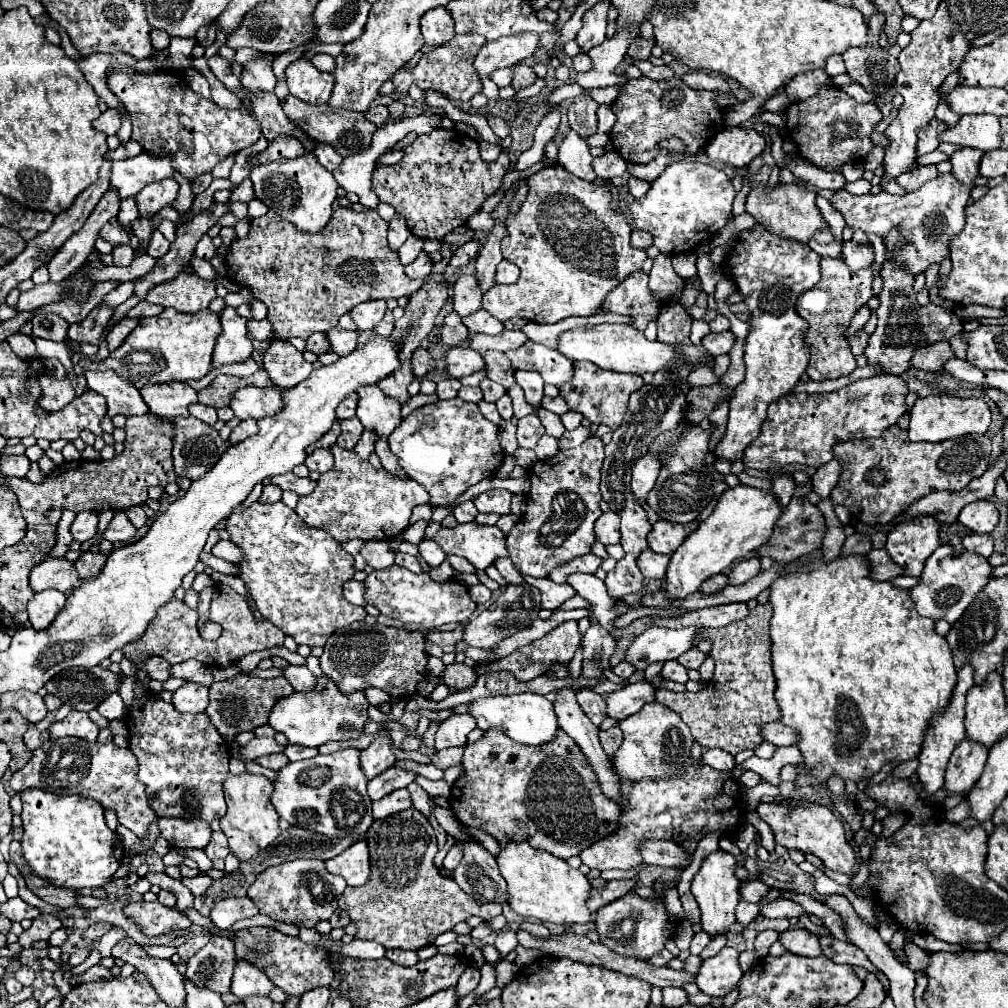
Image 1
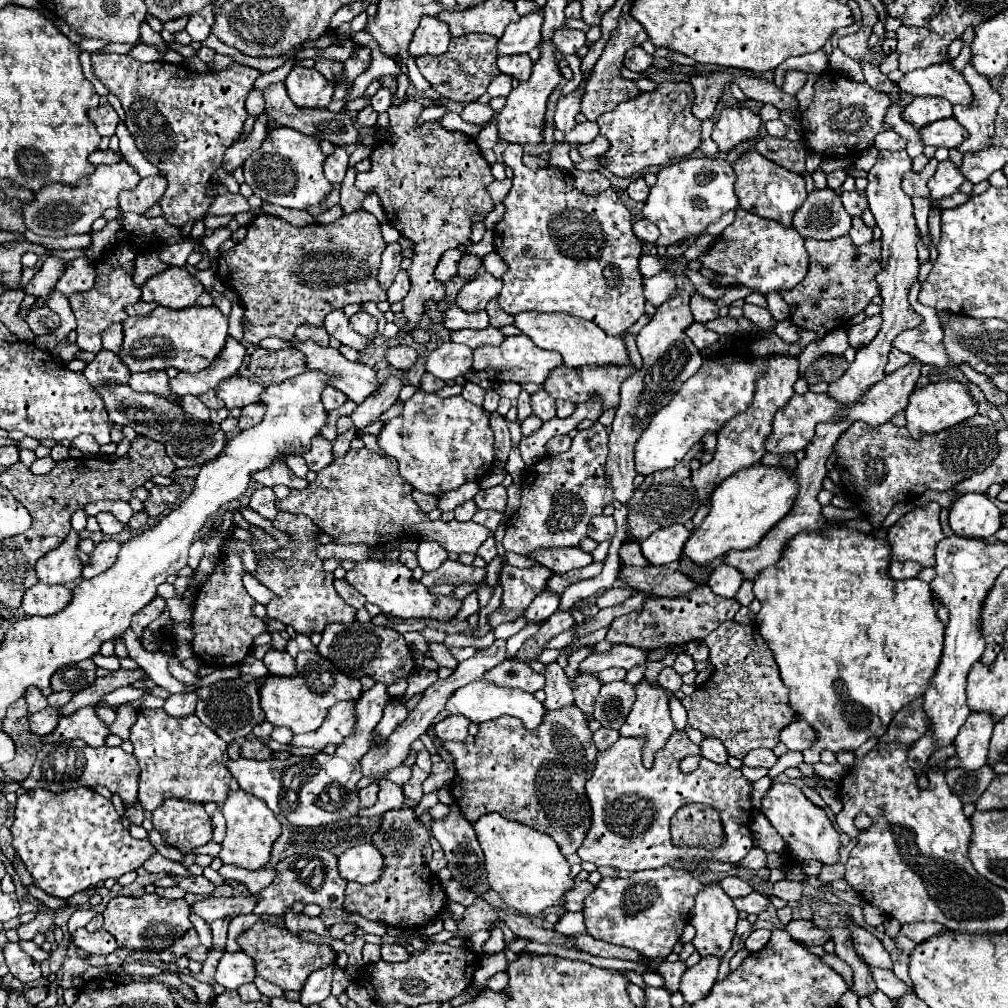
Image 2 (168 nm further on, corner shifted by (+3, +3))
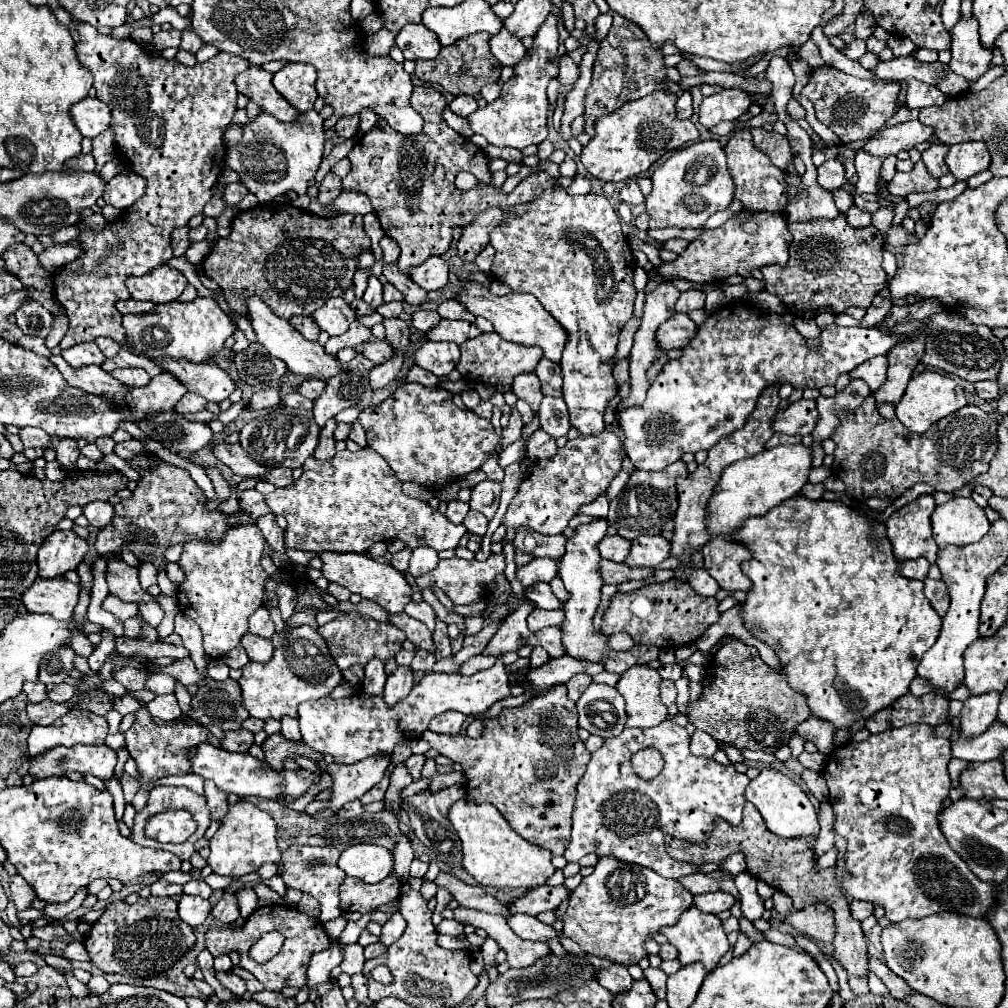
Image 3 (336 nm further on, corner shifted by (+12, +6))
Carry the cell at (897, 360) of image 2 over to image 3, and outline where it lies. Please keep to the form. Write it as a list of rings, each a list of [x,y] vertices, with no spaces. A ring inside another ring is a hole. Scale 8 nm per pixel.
[[[875,356],[863,362],[859,368],[855,368],[849,376],[865,380],[869,388],[875,392],[885,382],[885,370],[887,370],[887,356]]]

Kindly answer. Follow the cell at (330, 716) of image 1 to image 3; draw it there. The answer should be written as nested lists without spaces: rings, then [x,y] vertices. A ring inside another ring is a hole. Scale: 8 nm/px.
[[[299,626],[291,630],[285,642],[279,648],[275,648],[271,662],[267,664],[249,662],[243,668],[243,676],[239,680],[243,690],[243,706],[251,716],[261,720],[267,718],[281,720],[283,716],[297,718],[297,706],[301,702],[329,696],[333,688],[339,686],[341,682],[343,682],[341,670],[331,658],[325,640],[311,626]]]

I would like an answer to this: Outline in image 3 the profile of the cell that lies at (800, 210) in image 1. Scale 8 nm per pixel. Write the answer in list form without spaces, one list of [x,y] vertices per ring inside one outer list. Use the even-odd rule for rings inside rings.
[[[737,130],[731,140],[725,146],[727,154],[727,166],[735,182],[735,198],[751,212],[767,210],[767,212],[783,212],[787,206],[787,180],[785,172],[779,170],[767,154],[759,152],[751,144],[751,132],[749,130]]]

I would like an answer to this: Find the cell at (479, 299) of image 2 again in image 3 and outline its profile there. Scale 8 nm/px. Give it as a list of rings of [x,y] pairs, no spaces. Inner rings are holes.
[[[451,298],[439,304],[437,312],[441,314],[441,318],[449,318],[449,320],[467,320],[467,322],[475,322],[475,316],[471,312],[467,312],[467,308],[463,304],[459,304],[459,300]]]

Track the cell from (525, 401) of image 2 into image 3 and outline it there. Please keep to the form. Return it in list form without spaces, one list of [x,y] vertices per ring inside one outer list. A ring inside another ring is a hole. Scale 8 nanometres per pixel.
[[[511,410],[511,420],[509,420],[509,426],[503,430],[503,446],[515,442],[519,436],[521,436],[521,428],[523,428],[523,422],[521,422],[521,414],[517,410]]]

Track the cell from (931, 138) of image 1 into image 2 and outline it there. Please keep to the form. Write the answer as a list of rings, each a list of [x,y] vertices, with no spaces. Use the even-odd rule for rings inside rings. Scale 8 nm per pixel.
[[[916,97],[910,105],[904,107],[902,117],[910,121],[914,127],[924,127],[926,123],[938,121],[942,117],[952,117],[952,103],[940,97]]]

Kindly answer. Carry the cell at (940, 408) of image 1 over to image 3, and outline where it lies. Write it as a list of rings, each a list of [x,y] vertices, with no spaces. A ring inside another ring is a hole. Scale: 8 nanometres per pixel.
[[[923,370],[923,372],[917,372],[917,374],[911,376],[901,402],[895,406],[895,414],[897,414],[899,422],[909,432],[923,434],[931,424],[935,424],[941,418],[957,412],[963,406],[967,406],[967,398],[963,394],[963,388],[953,378],[949,378],[949,376],[941,374],[941,372]]]

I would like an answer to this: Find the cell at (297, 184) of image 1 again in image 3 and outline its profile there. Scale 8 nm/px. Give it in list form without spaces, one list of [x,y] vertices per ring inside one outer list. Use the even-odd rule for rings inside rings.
[[[317,110],[301,114],[295,122],[279,122],[277,118],[261,112],[253,122],[243,126],[243,138],[227,152],[227,164],[241,176],[241,182],[259,198],[259,202],[271,202],[275,196],[287,192],[295,192],[299,196],[307,194],[307,188],[319,170],[323,146],[323,118]]]

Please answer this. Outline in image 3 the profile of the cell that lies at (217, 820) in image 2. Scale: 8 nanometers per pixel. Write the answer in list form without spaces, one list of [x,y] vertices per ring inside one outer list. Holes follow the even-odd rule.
[[[205,780],[205,798],[211,810],[211,820],[217,822],[227,814],[227,794],[215,786],[213,780]]]

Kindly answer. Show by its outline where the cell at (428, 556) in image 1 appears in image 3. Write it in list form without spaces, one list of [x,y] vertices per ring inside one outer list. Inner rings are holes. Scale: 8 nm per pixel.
[[[419,546],[413,550],[413,556],[411,556],[411,562],[409,562],[409,574],[411,576],[421,576],[421,574],[427,574],[429,570],[433,570],[439,562],[439,556],[433,548],[427,548],[427,546]]]

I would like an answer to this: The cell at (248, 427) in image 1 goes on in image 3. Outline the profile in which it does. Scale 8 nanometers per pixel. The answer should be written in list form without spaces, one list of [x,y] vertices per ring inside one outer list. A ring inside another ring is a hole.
[[[267,388],[267,390],[259,390],[251,396],[251,402],[247,406],[249,412],[257,412],[257,410],[271,410],[279,404],[281,396],[277,388]]]

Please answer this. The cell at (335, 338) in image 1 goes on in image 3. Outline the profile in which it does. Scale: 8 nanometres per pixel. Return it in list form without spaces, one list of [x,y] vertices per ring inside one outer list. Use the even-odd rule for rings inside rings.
[[[331,298],[317,312],[313,312],[313,320],[329,336],[339,336],[347,332],[349,324],[355,320],[355,312],[343,298]]]

